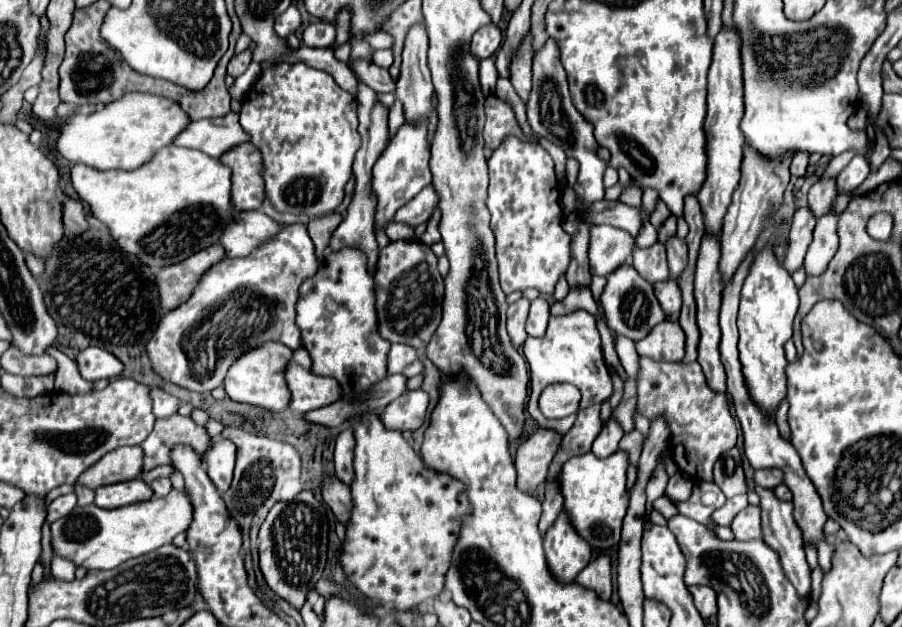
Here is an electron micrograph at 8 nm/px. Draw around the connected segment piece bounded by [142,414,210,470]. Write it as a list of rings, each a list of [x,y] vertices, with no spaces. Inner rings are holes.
[[[172,414],[170,418],[156,420],[152,434],[142,442],[144,448],[144,470],[152,470],[162,464],[170,464],[170,448],[174,444],[190,444],[198,454],[204,454],[210,436],[204,426],[198,426],[188,416]]]

